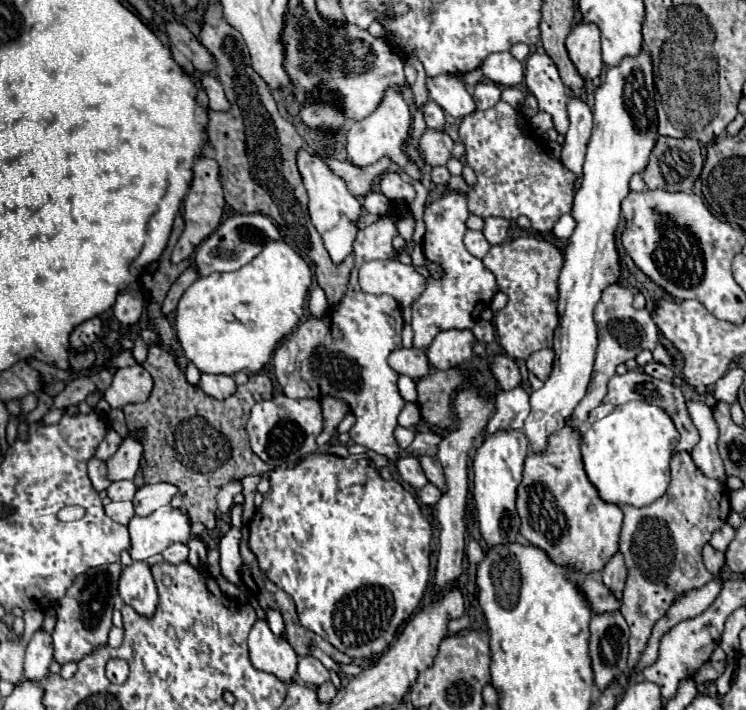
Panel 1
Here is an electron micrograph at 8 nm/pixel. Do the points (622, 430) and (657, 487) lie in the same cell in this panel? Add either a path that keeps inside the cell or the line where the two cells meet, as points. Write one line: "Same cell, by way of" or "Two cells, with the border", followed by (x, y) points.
Same cell, by way of (650, 484)

